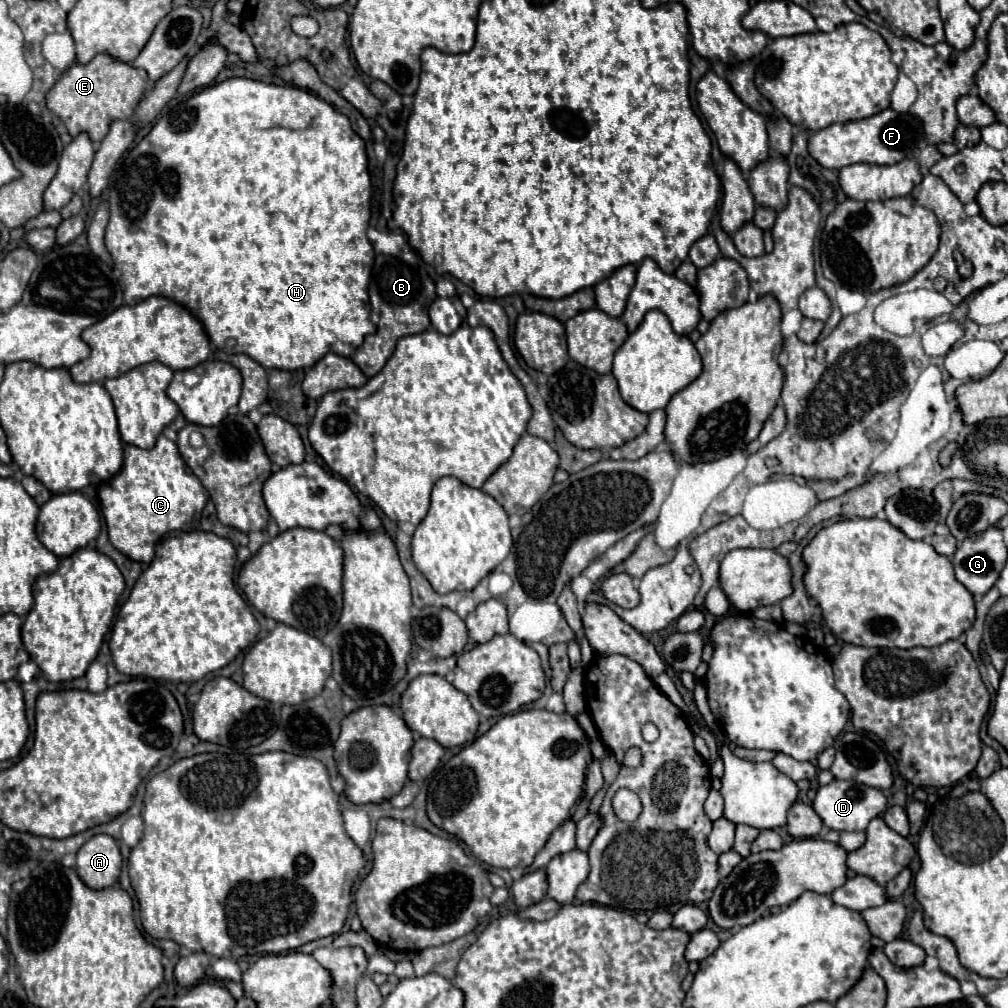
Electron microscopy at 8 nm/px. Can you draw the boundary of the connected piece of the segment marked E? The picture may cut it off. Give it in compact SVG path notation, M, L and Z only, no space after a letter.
M97 54L89 64L73 64L47 92L47 108L55 112L71 136L87 132L93 142L101 142L111 122L131 118L147 88L147 72L133 68L109 54Z

